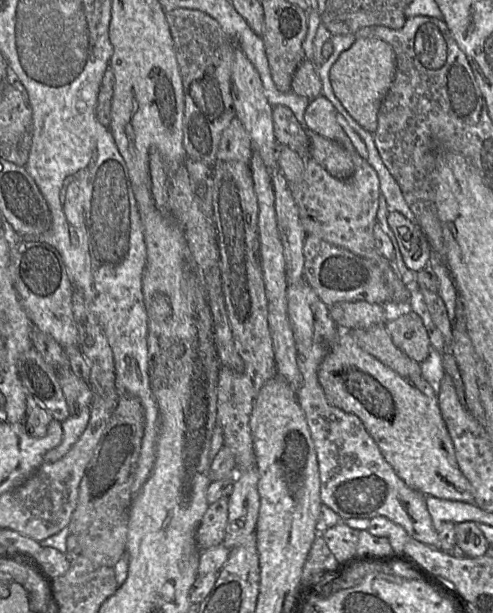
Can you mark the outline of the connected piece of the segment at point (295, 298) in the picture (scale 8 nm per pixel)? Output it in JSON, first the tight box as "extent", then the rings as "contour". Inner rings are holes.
{"extent":[286,281,441,549],"contour":[[[306,281],[288,284],[286,293],[300,374],[297,399],[305,414],[317,454],[322,503],[342,519],[385,517],[403,527],[412,539],[441,549],[438,534],[426,506],[426,495],[405,484],[384,459],[361,420],[356,415],[332,405],[318,381],[318,368],[339,343],[342,331],[331,318],[329,306]]]}

